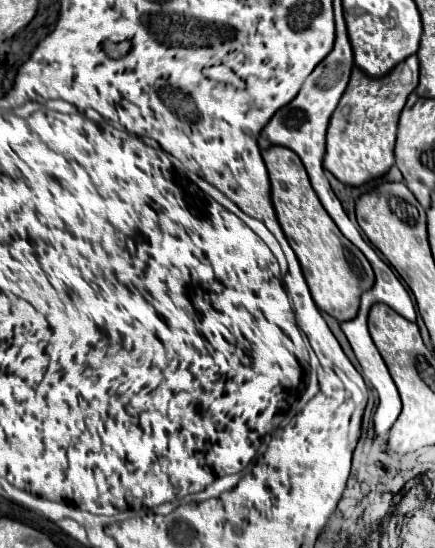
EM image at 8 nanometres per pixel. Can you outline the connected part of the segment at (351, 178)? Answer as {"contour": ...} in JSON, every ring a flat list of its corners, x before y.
{"contour":[[412,55,398,63,384,77,370,77,354,67,346,93,342,95,328,127,324,167,344,185,360,187,370,179,378,179,394,165,394,141,398,117,404,109,406,97,418,85,418,57]]}

